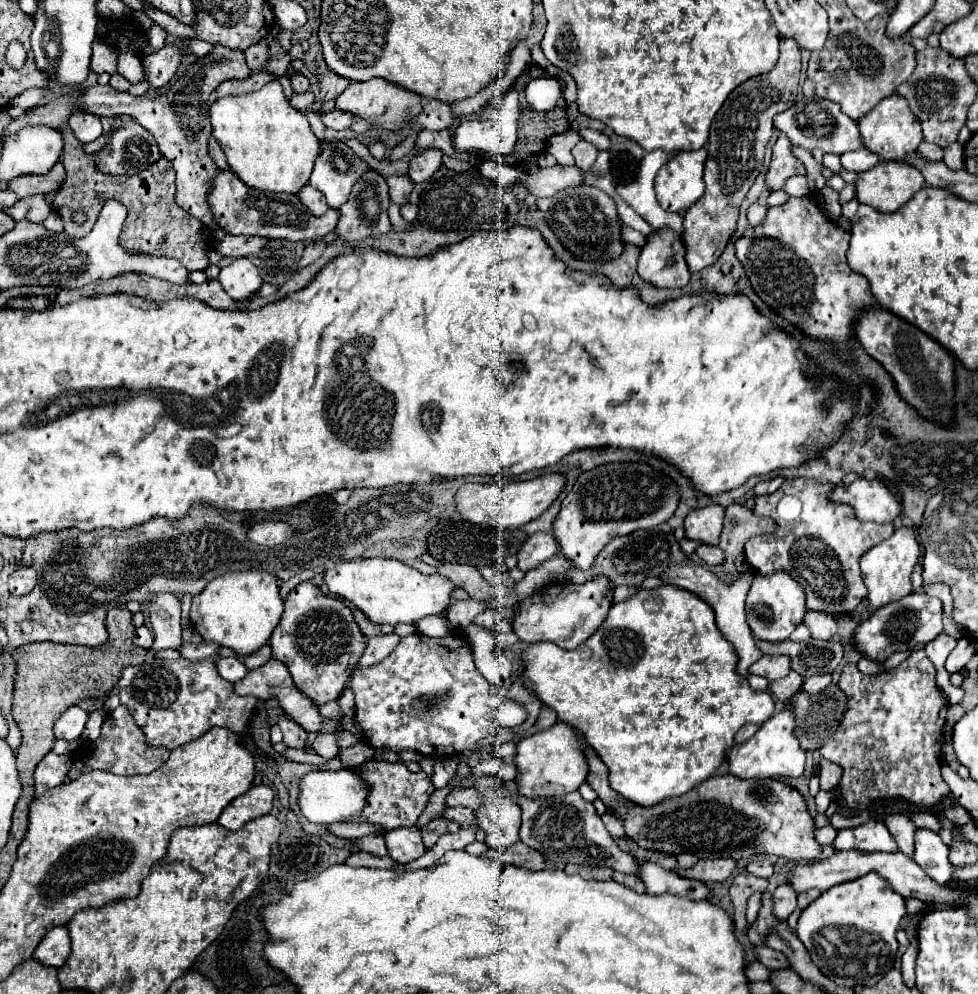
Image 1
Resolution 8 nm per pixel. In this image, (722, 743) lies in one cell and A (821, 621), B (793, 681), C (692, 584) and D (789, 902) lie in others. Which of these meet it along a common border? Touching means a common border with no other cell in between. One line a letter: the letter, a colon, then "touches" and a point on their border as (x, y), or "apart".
A: apart
B: touches (772, 695)
C: touches (715, 623)
D: apart

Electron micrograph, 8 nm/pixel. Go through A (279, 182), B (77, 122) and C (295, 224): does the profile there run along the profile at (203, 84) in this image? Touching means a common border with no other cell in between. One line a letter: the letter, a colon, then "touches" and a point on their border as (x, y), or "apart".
A: touches (209, 121)
B: touches (89, 112)
C: touches (206, 199)

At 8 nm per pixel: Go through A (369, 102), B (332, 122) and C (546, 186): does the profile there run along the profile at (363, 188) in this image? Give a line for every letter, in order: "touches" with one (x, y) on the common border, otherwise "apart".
A: apart
B: apart
C: apart

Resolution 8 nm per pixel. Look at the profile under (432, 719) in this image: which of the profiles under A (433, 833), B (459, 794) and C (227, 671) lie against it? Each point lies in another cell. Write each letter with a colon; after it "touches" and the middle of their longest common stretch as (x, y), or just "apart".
A: apart
B: apart
C: apart

